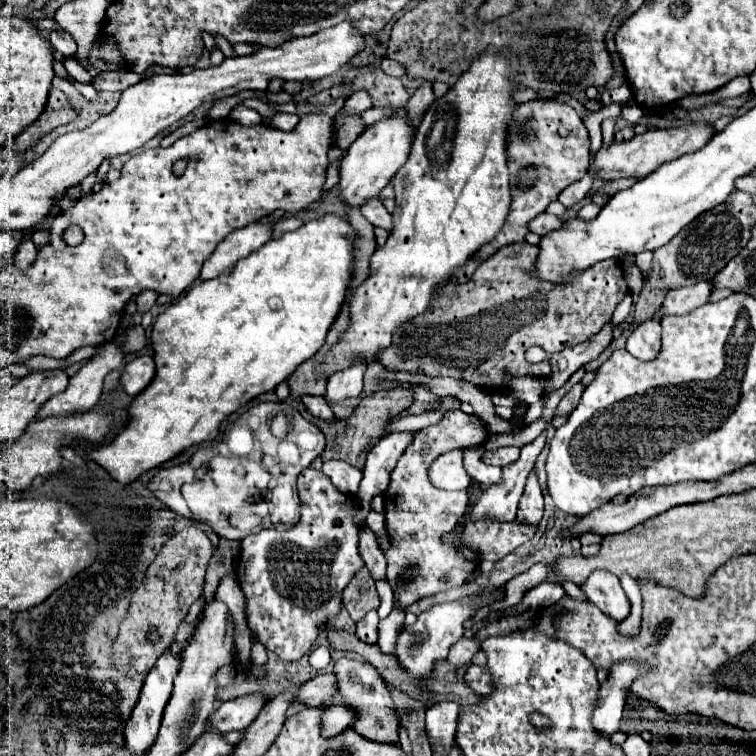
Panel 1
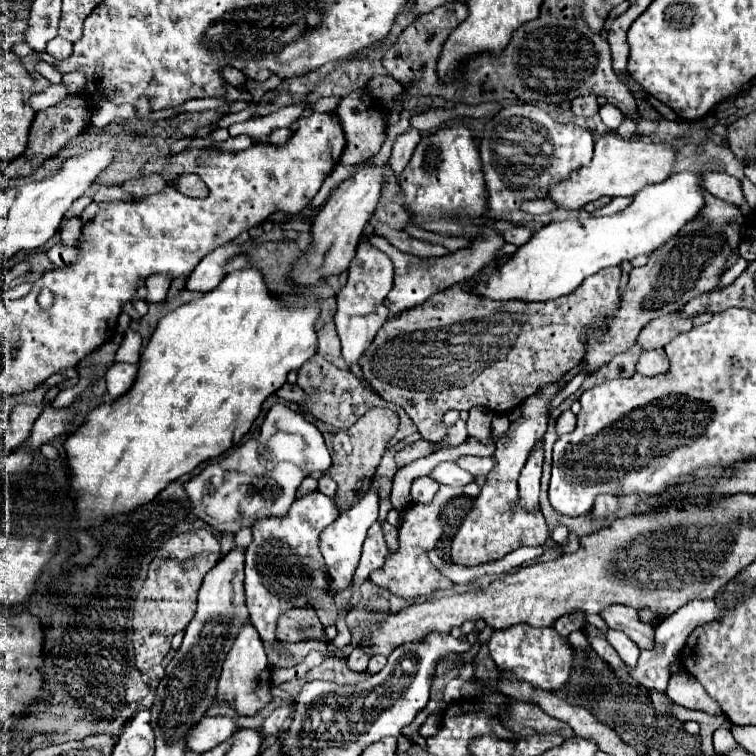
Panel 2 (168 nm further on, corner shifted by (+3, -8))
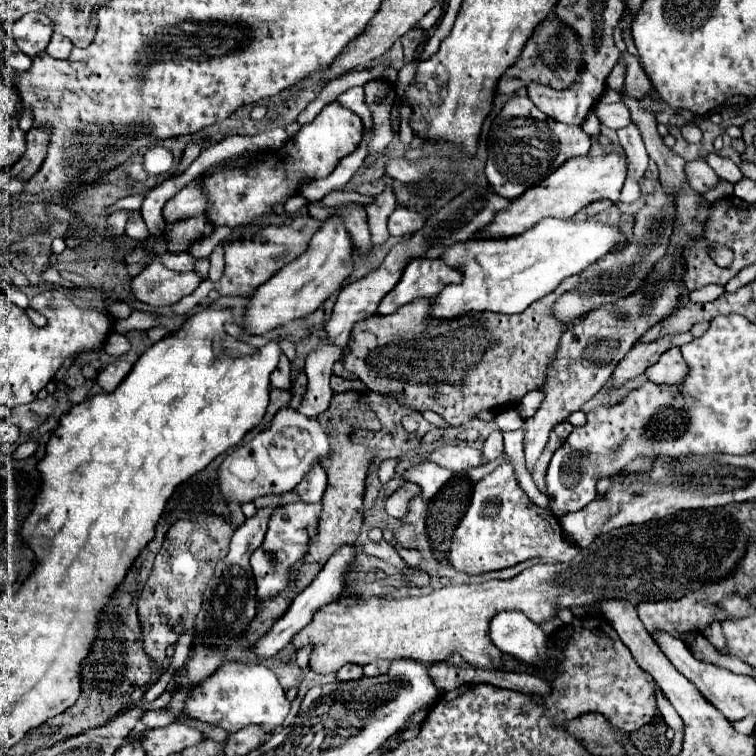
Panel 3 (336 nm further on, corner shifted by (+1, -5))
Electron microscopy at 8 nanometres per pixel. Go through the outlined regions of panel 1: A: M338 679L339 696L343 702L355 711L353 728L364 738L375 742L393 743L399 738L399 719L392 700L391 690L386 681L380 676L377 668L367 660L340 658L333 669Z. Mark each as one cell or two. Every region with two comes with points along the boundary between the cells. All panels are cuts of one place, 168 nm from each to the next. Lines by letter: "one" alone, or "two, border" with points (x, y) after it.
A: one

